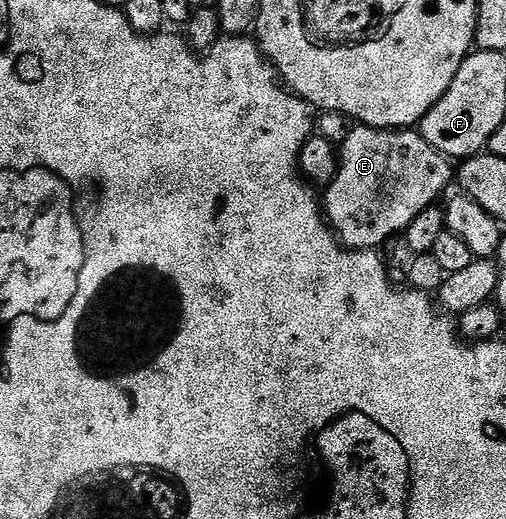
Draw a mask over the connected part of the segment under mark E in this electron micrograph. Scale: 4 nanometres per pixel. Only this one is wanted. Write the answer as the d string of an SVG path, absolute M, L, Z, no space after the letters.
M359 124L353 125L352 132L351 132L350 136L346 136L346 140L338 148L338 153L340 155L340 167L338 168L338 172L334 176L334 180L332 181L332 183L329 184L327 186L327 188L323 191L323 194L322 194L322 209L323 209L325 215L328 219L328 225L332 227L336 237L339 238L341 243L343 243L343 245L345 247L347 247L347 249L349 249L349 250L376 250L377 248L380 248L380 245L382 245L383 242L388 242L388 241L391 240L392 237L395 236L396 230L399 230L399 232L406 231L408 226L411 224L411 222L424 209L429 209L430 207L437 205L437 203L440 202L440 200L439 200L440 193L442 193L443 190L446 189L447 186L451 184L451 182L452 182L452 185L453 185L453 182L454 182L454 166L453 166L453 163L444 154L439 154L438 151L435 150L435 148L433 148L433 146L431 146L430 143L428 143L428 141L426 141L421 136L421 134L419 132L417 132L415 129L412 129L412 128L409 128L407 130L376 130L372 126L362 126L362 125L359 125Z

